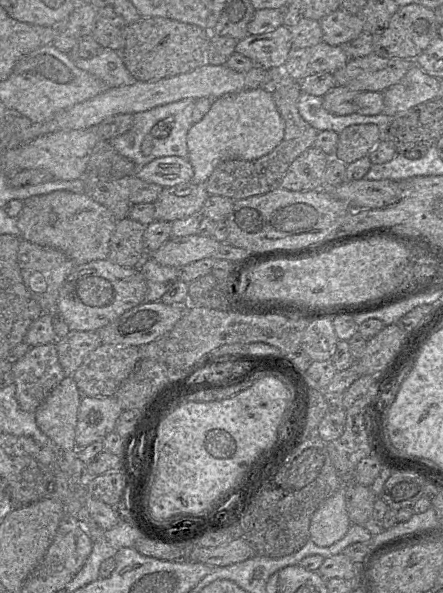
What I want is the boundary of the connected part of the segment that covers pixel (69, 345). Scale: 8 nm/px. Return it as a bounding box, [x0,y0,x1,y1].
[54,331,102,377]

